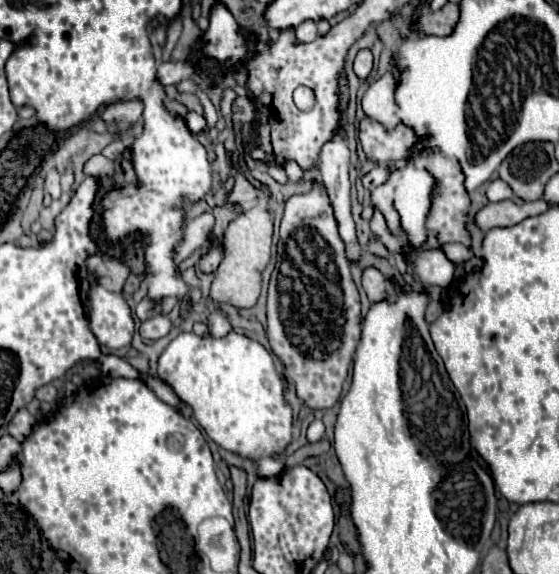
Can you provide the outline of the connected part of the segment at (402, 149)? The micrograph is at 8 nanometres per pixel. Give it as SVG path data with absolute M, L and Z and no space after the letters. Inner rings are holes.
M366 117L360 123L360 141L364 153L372 161L388 163L388 161L404 159L416 143L424 141L424 137L418 137L414 129L404 123L400 123L394 131L386 133L386 129L378 121Z

